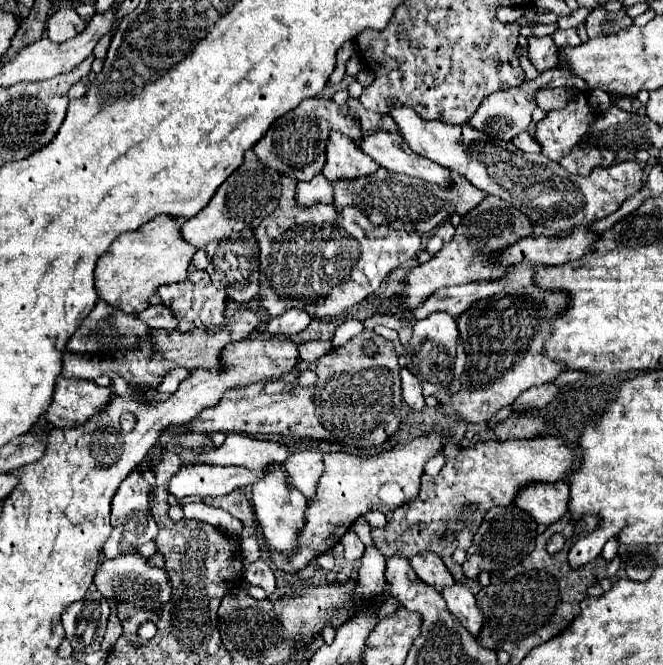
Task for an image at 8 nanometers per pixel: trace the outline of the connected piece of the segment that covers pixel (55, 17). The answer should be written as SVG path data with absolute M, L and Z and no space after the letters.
M67 3L59 5L59 11L55 11L49 21L47 21L47 37L55 43L63 43L71 37L75 37L77 33L81 33L87 27L87 23L77 15L77 11L73 7L69 7Z

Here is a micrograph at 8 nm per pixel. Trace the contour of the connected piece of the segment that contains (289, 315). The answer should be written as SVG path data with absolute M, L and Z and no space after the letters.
M291 309L285 311L283 315L277 315L269 321L267 325L267 333L269 335L293 335L293 333L301 333L305 327L309 327L309 323L313 321L311 315L307 315L301 309Z

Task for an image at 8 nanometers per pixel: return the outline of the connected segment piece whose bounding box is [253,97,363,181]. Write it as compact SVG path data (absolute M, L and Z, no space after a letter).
M313 97L313 99L305 99L303 103L299 103L289 115L279 119L279 149L275 145L275 137L273 137L273 127L255 143L253 151L255 155L261 159L261 163L265 167L271 167L287 177L293 177L297 181L311 181L319 169L323 169L323 153L325 153L325 143L327 143L327 133L331 129L339 129L341 133L345 133L351 139L359 139L361 127L359 121L347 111L347 107L339 107L329 99L321 99L321 97Z

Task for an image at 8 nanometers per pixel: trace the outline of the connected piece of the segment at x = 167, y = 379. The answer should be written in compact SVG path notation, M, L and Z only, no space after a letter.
M169 371L163 377L163 383L157 387L157 391L161 393L175 393L179 389L179 383L189 375L189 371Z

